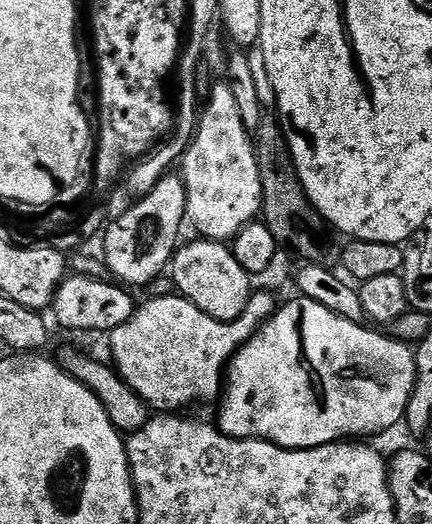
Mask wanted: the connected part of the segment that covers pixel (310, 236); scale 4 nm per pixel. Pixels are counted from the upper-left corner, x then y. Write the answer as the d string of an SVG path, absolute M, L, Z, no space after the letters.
M274 116L263 117L257 130L253 131L254 155L258 161L260 184L262 185L262 213L264 223L271 230L279 247L287 248L302 257L306 264L326 264L330 258L330 234L328 223L310 203L306 189L302 186L286 138Z

